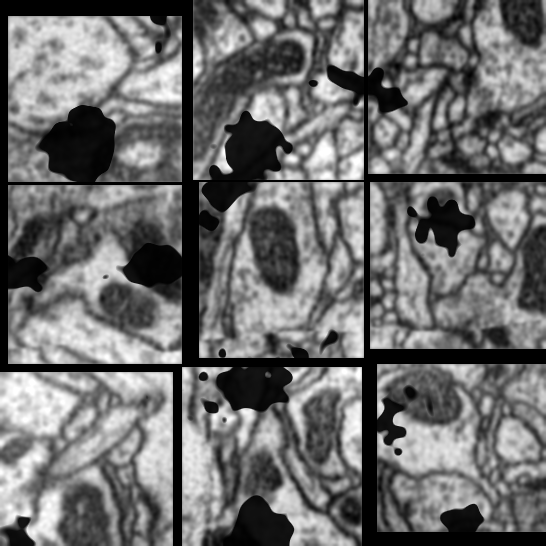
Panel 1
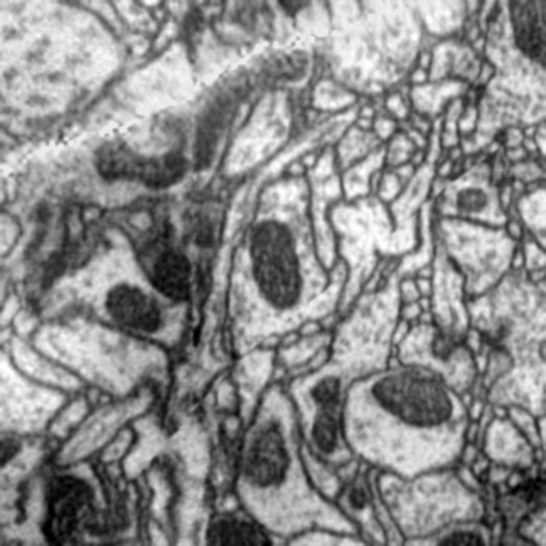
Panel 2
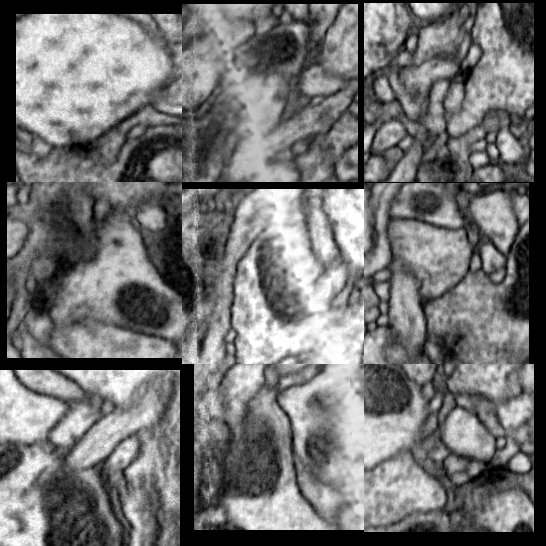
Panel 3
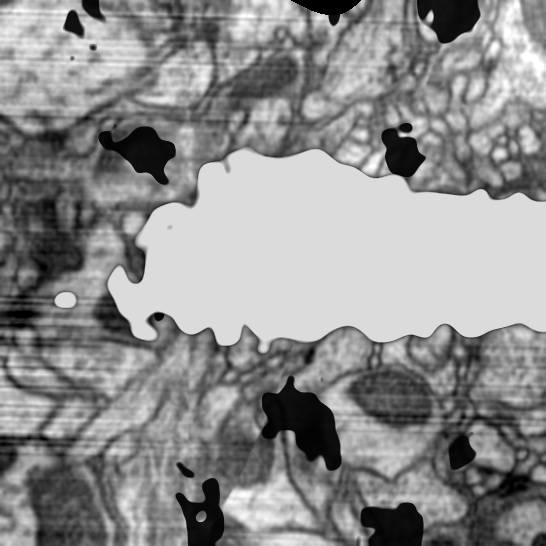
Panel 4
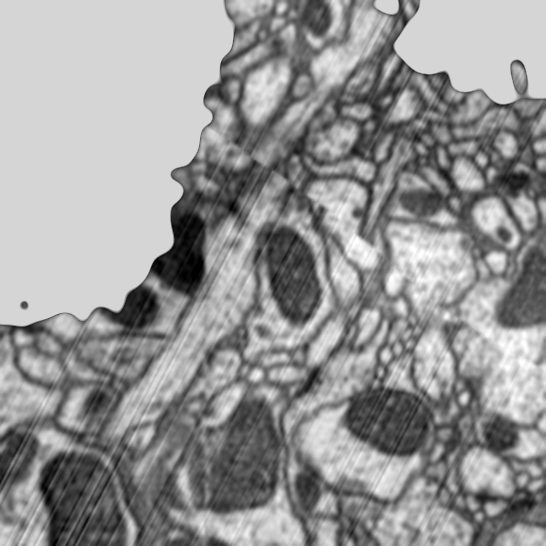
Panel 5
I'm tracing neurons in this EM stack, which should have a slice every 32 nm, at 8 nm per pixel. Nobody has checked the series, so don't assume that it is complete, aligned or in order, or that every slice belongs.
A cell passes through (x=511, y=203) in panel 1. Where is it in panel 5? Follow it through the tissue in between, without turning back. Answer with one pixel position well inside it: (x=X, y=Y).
(x=490, y=216)

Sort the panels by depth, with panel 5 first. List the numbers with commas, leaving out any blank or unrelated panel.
5, 4, 3, 2, 1

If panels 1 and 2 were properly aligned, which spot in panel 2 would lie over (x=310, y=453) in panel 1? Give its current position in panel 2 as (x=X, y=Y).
(x=317, y=437)

